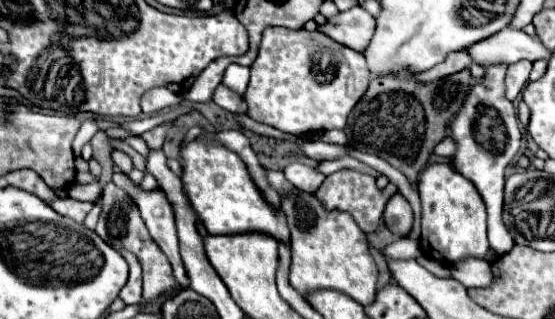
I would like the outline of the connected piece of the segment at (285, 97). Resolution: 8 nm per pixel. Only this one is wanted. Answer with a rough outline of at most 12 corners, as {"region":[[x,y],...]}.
{"region":[[268,27],[244,93],[284,133],[344,129],[364,55]]}

